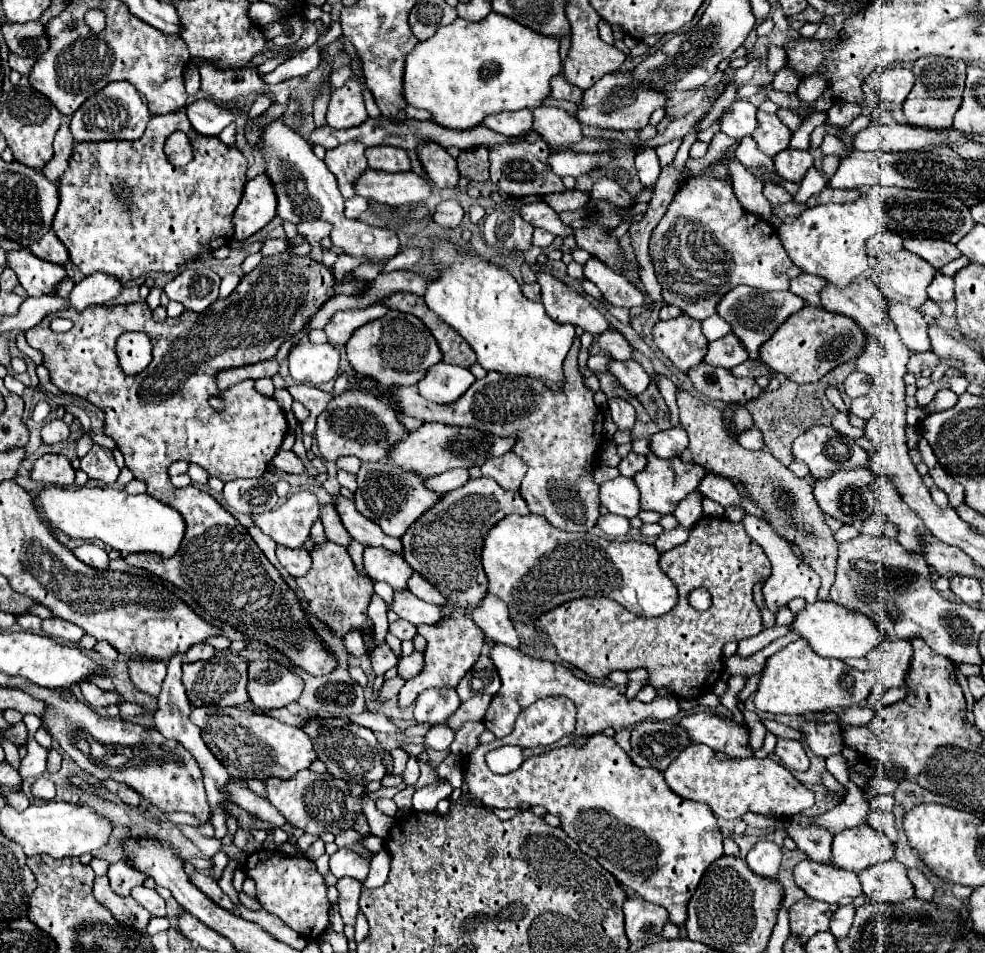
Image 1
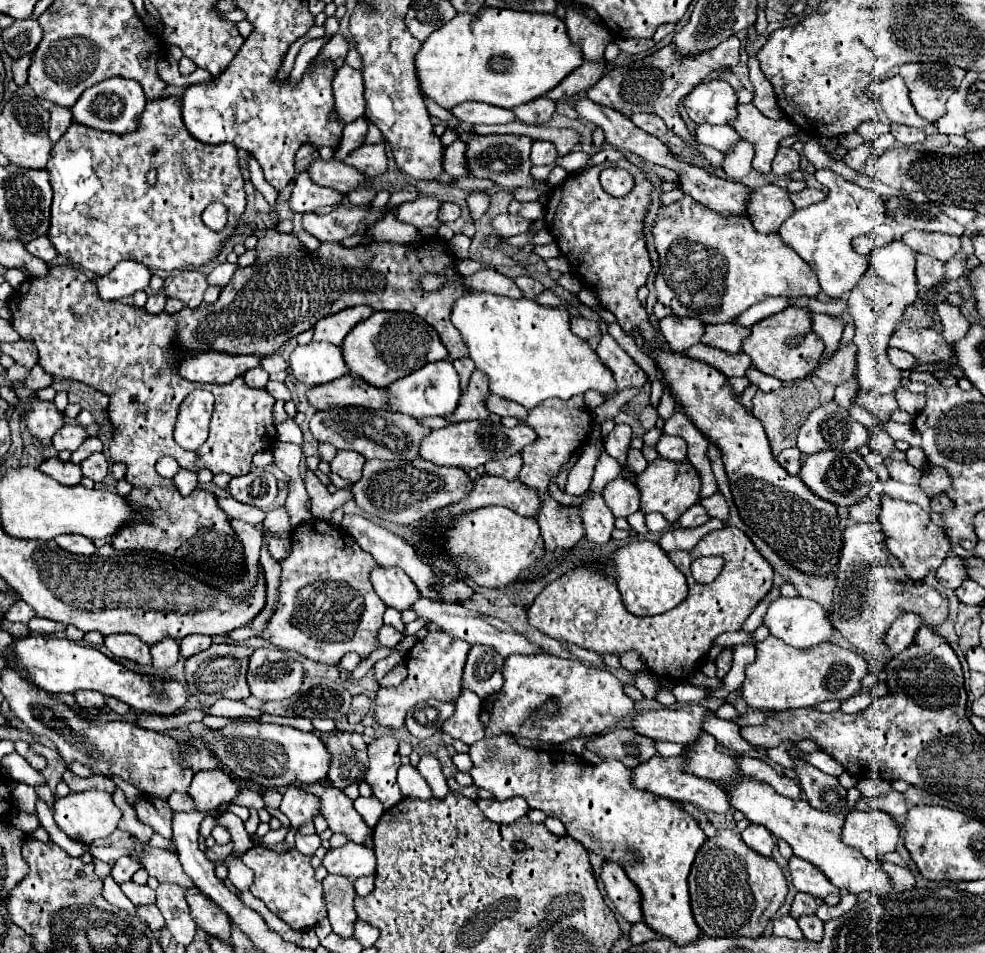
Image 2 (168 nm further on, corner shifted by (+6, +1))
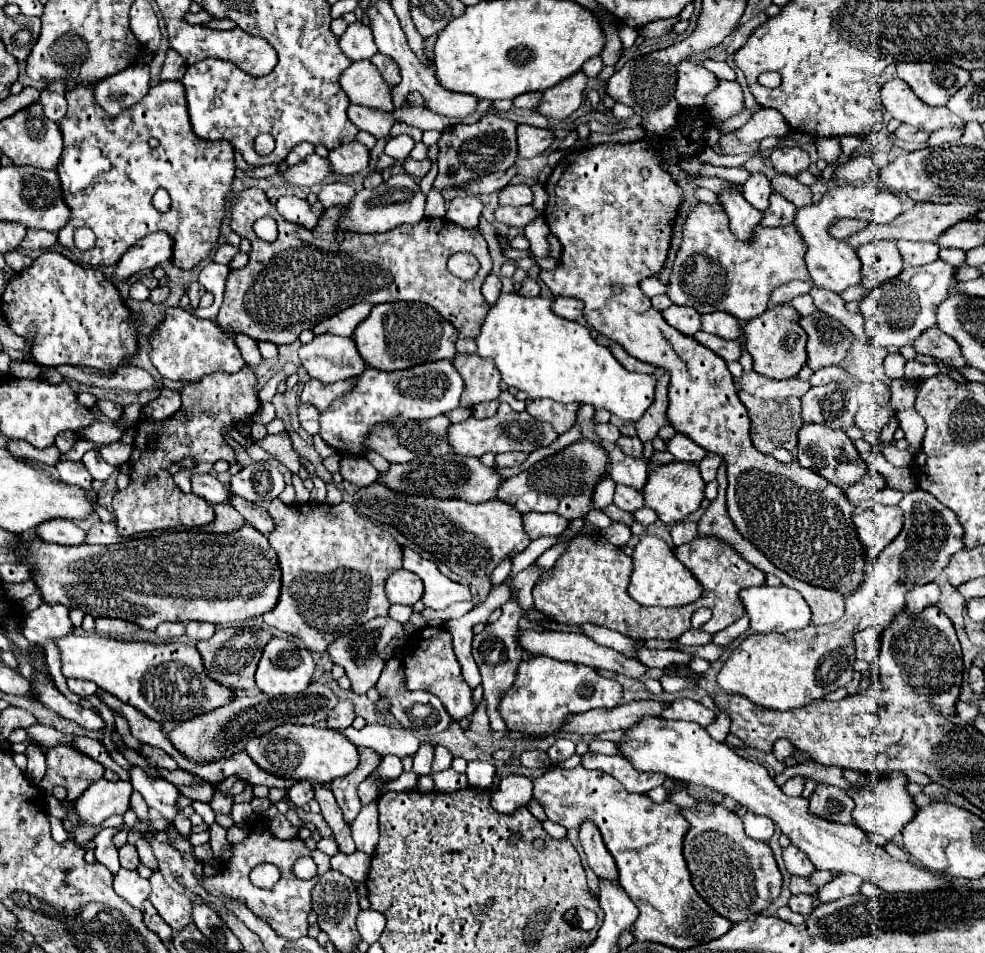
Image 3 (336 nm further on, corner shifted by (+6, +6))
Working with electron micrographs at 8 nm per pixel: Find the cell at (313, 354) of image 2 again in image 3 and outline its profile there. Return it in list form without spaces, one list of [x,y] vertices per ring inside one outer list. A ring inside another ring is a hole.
[[[319,335],[311,343],[301,345],[299,359],[309,377],[323,383],[359,377],[365,371],[353,339],[339,335]]]

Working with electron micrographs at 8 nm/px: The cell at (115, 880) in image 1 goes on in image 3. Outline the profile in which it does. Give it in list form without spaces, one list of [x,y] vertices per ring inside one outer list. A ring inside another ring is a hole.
[[[123,845],[119,849],[119,861],[121,861],[121,867],[123,869],[137,869],[139,867],[139,857],[137,857],[137,851],[135,851],[135,845]]]

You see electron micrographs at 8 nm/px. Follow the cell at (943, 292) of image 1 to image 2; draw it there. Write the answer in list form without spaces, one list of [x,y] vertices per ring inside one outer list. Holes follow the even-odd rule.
[[[917,254],[915,256],[917,266],[915,266],[915,276],[917,282],[927,288],[927,286],[935,286],[943,280],[943,262],[925,254]]]

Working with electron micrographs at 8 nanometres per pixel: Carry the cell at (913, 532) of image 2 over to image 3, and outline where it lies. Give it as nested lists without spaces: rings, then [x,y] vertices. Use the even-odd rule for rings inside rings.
[[[915,489],[899,501],[899,509],[903,509],[903,529],[901,529],[899,537],[895,537],[895,541],[891,541],[891,545],[883,551],[879,561],[875,561],[871,567],[865,569],[865,581],[857,587],[857,591],[847,595],[847,609],[845,609],[845,615],[841,617],[841,621],[831,623],[831,625],[809,625],[803,631],[791,631],[785,635],[779,635],[779,633],[749,635],[735,647],[735,651],[729,655],[727,663],[723,665],[723,669],[717,677],[719,685],[727,693],[731,693],[731,695],[739,693],[761,707],[787,711],[787,709],[807,705],[815,699],[823,699],[827,693],[831,693],[839,687],[845,687],[853,679],[853,663],[855,663],[853,635],[861,629],[867,629],[867,627],[889,625],[895,619],[897,611],[903,609],[905,593],[917,585],[935,581],[935,577],[947,567],[947,561],[951,561],[953,553],[963,549],[961,525],[957,523],[953,511],[949,511],[945,505],[935,501],[935,497],[931,497],[931,493],[927,493],[923,489]]]

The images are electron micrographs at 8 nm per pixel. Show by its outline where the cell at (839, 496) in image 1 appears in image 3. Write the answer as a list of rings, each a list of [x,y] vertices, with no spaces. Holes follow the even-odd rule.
[[[803,425],[801,427],[797,461],[801,467],[807,467],[807,469],[819,473],[823,479],[841,487],[843,491],[847,487],[851,487],[855,481],[859,481],[859,477],[863,477],[863,473],[867,473],[867,469],[869,469],[845,433],[829,429],[825,425]]]

